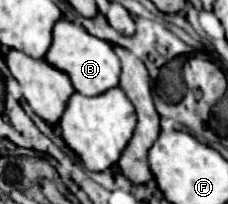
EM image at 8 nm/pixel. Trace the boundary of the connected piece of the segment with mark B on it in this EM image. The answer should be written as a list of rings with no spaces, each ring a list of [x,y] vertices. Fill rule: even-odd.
[[[60,18],[54,24],[52,46],[48,48],[44,60],[48,64],[52,64],[54,68],[62,70],[64,74],[68,74],[74,90],[84,94],[84,96],[98,96],[98,94],[118,86],[120,60],[116,58],[116,54],[112,50],[112,44],[88,34],[82,26],[76,26],[72,22],[64,20],[64,18]]]

